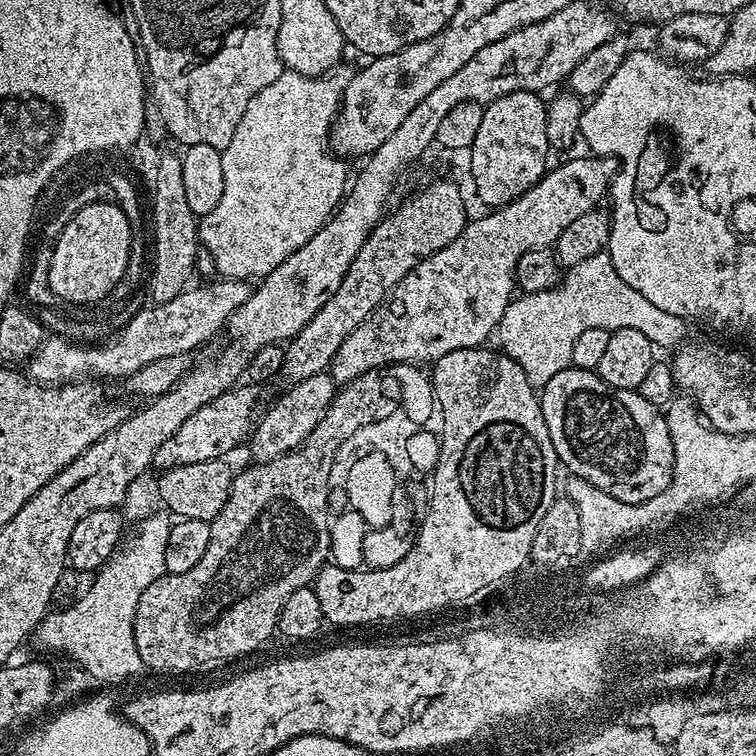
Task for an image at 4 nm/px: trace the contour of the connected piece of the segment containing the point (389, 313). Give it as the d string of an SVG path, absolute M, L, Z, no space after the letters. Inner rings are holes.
M587 154L587 155L588 156L576 156L573 158L573 160L568 160L565 162L565 164L560 164L557 166L556 169L553 170L553 172L552 172L552 169L545 171L544 175L540 177L540 183L535 184L534 187L532 187L529 192L522 193L520 196L520 199L513 200L511 204L503 205L503 207L501 207L499 210L492 210L492 211L500 211L500 212L492 212L489 214L489 216L480 216L477 218L477 220L469 219L467 223L465 223L464 229L462 230L462 234L460 235L460 237L458 237L457 240L455 240L454 242L450 242L442 250L438 250L437 252L432 253L432 255L428 256L424 260L421 260L420 263L416 265L416 267L411 268L411 270L408 271L408 273L405 274L398 283L396 283L396 287L393 288L392 291L388 293L387 300L385 300L384 303L381 304L380 307L377 308L376 311L372 313L372 316L370 318L366 318L366 322L362 322L362 326L358 326L358 330L354 330L354 334L350 334L350 338L346 338L346 342L342 342L342 346L338 346L338 354L334 354L334 358L332 359L332 363L330 365L330 375L332 379L336 381L337 385L340 385L340 386L351 385L353 382L359 381L360 376L362 374L366 374L367 372L370 372L375 368L386 368L390 364L416 364L417 362L424 362L420 360L429 360L429 362L435 362L437 360L442 359L446 354L450 354L454 350L462 350L463 348L481 347L481 345L483 345L485 341L487 341L484 339L486 339L488 335L490 335L491 337L493 333L497 331L497 328L500 324L500 319L503 316L503 312L506 310L509 301L513 299L514 293L512 293L512 288L514 292L514 277L516 274L516 263L518 262L520 257L522 257L522 254L526 254L532 248L543 248L545 246L552 246L552 244L555 245L557 241L559 241L560 235L563 234L564 231L566 230L566 226L570 226L574 222L574 218L582 218L582 214L586 214L587 212L593 211L593 209L595 209L597 205L599 205L596 203L598 203L599 200L603 198L603 196L605 199L605 197L609 195L612 178L613 176L616 175L616 170L618 167L617 161L612 158L605 158L595 154Z

